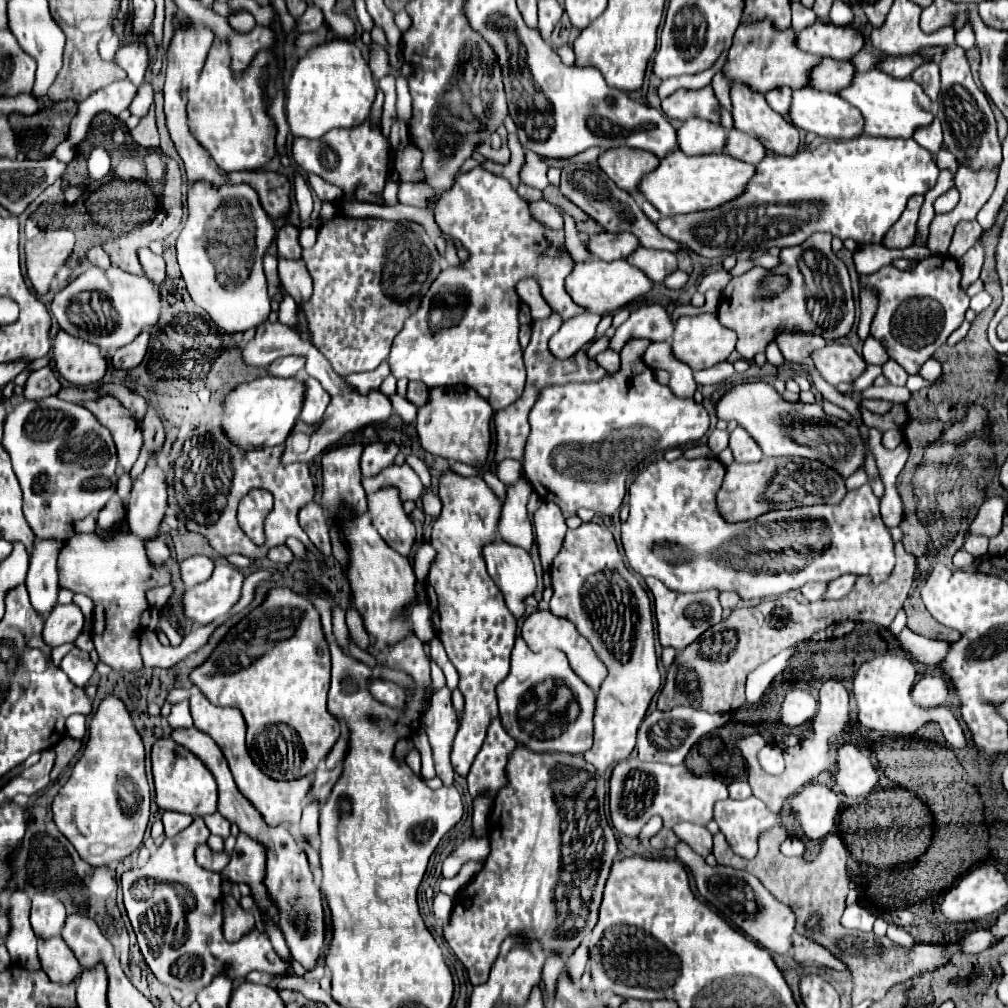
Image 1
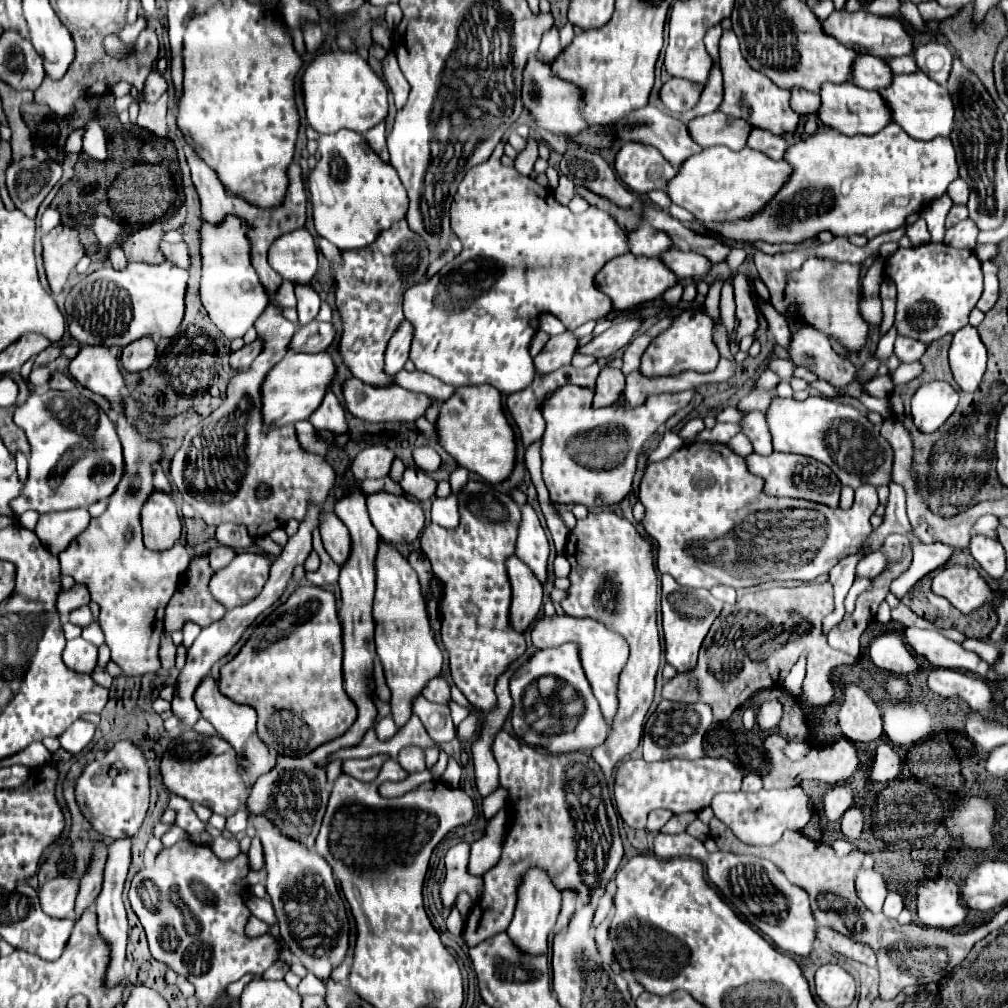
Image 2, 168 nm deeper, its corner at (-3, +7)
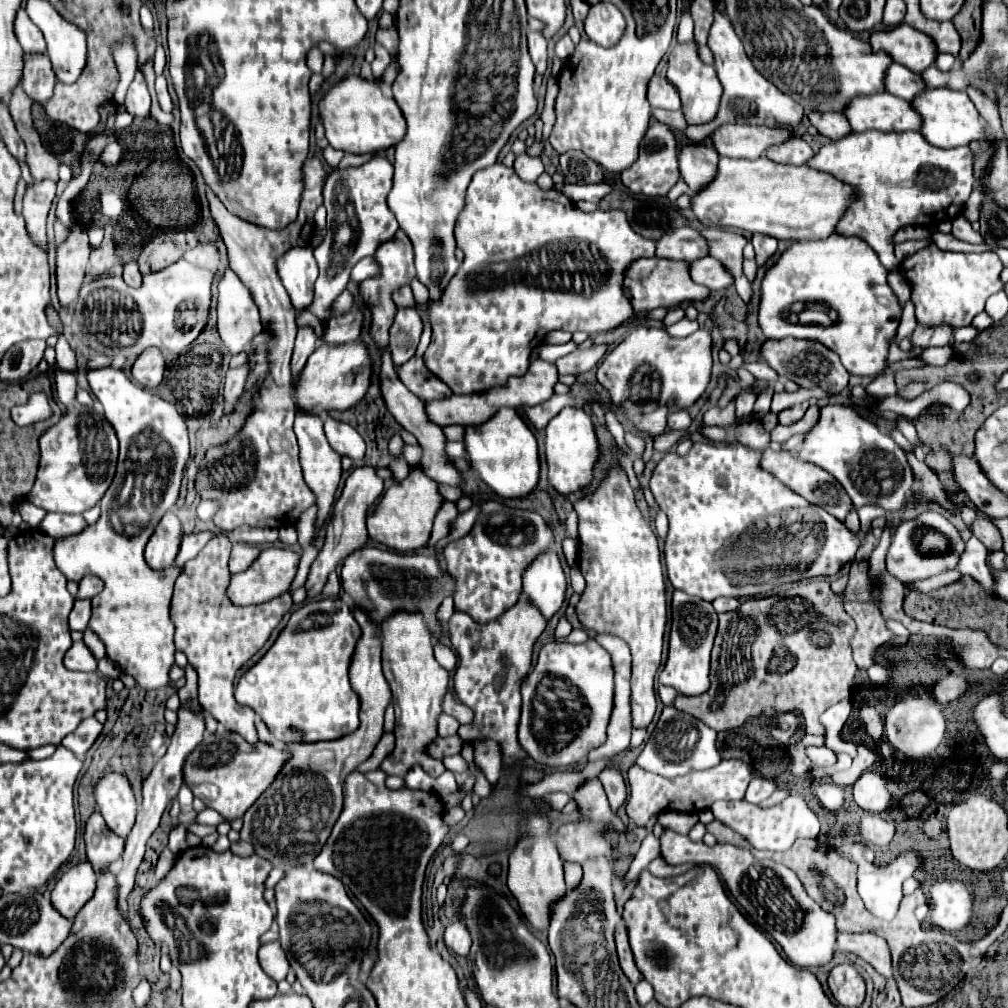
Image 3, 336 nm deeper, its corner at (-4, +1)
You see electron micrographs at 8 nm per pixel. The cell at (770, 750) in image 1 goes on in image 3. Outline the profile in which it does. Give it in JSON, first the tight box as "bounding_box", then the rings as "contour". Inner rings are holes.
{"bounding_box":[806,746,837,772],"contour":[[[808,746],[806,748],[806,754],[811,761],[810,770],[806,772],[812,772],[819,768],[832,767],[837,762],[836,753],[826,747]]]}

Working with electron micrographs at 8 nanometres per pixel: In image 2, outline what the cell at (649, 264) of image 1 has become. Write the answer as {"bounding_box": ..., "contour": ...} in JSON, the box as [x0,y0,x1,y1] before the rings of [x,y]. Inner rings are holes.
{"bounding_box":[659,247,709,279],"contour":[[[677,247],[663,251],[659,257],[679,279],[697,277],[709,269],[709,261],[705,257],[701,257],[693,251],[681,251]]]}

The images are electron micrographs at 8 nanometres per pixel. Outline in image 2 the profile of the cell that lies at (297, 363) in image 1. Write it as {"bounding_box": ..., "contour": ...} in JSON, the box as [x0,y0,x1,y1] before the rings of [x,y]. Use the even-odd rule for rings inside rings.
{"bounding_box":[289,323,335,353],"contour":[[[309,323],[303,325],[295,331],[291,343],[289,343],[289,351],[293,353],[321,353],[329,347],[329,343],[333,341],[335,329],[331,323]]]}

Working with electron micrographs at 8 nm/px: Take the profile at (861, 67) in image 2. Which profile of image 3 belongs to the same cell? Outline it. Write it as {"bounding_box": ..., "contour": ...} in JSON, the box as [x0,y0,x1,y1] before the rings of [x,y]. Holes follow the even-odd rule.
{"bounding_box":[886,63,928,101],"contour":[[[898,63],[890,65],[890,73],[886,73],[886,91],[894,93],[906,101],[912,101],[926,89],[928,87],[922,81],[920,73],[914,73]]]}

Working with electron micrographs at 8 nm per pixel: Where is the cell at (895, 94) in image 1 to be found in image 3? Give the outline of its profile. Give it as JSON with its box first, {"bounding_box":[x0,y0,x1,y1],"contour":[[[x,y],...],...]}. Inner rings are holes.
{"bounding_box":[912,89,984,149],"contour":[[[928,89],[918,97],[918,101],[912,101],[914,107],[918,107],[918,113],[922,113],[924,125],[922,135],[926,141],[930,141],[934,147],[950,149],[960,145],[970,145],[972,141],[984,139],[984,123],[980,119],[980,113],[976,111],[974,103],[970,101],[966,91],[952,91],[952,89]]]}

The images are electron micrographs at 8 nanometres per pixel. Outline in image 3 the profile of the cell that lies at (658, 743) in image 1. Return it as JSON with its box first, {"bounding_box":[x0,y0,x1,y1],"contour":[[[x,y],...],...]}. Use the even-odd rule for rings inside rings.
{"bounding_box":[636,707,722,777],"contour":[[[664,707],[656,729],[648,737],[642,753],[636,759],[636,765],[662,777],[678,777],[678,775],[686,775],[688,771],[710,769],[720,761],[722,757],[716,747],[714,729],[710,729],[708,725],[702,725],[702,721],[678,711],[676,707]]]}

